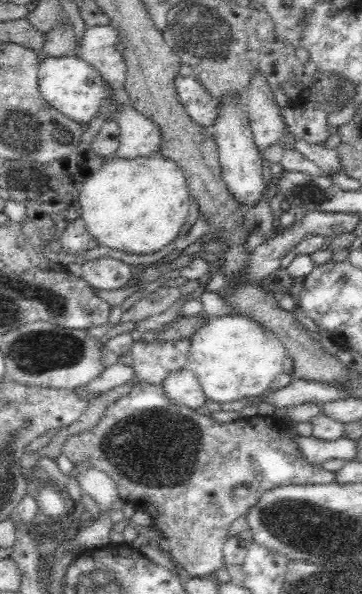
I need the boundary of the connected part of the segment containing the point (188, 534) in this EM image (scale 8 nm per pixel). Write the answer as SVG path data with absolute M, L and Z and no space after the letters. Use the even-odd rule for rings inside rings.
M140 380L134 384L129 394L125 394L108 406L99 422L90 431L83 431L78 435L67 437L61 449L62 453L68 456L73 463L80 463L82 459L87 459L94 468L105 471L118 486L118 494L124 503L134 505L135 510L142 510L153 518L153 526L158 529L166 541L170 543L170 553L168 554L177 568L184 576L190 578L203 578L213 575L216 570L226 569L223 557L223 546L229 539L229 529L231 524L238 517L246 516L249 510L261 499L261 495L270 489L278 488L282 485L306 485L306 484L329 484L334 482L334 472L326 471L321 465L310 463L305 458L299 447L288 437L284 430L284 419L276 415L264 417L252 417L252 425L248 425L242 417L229 423L214 422L205 411L193 410L184 405L176 405L166 397L163 387L154 383Z

